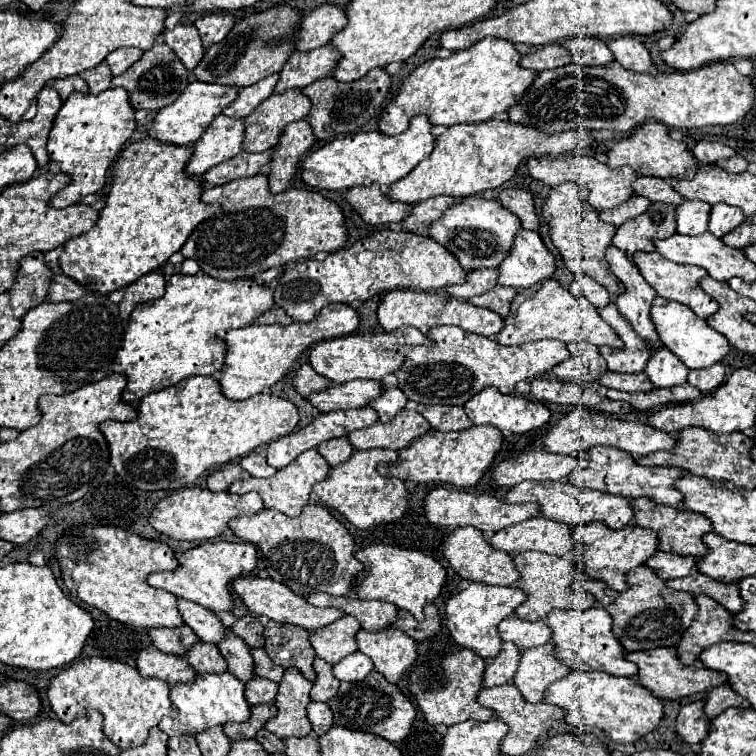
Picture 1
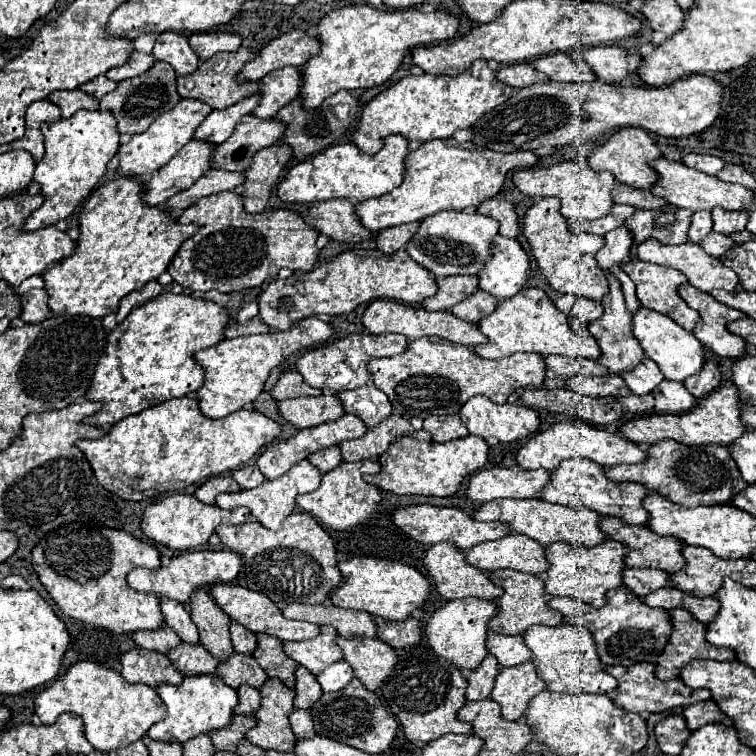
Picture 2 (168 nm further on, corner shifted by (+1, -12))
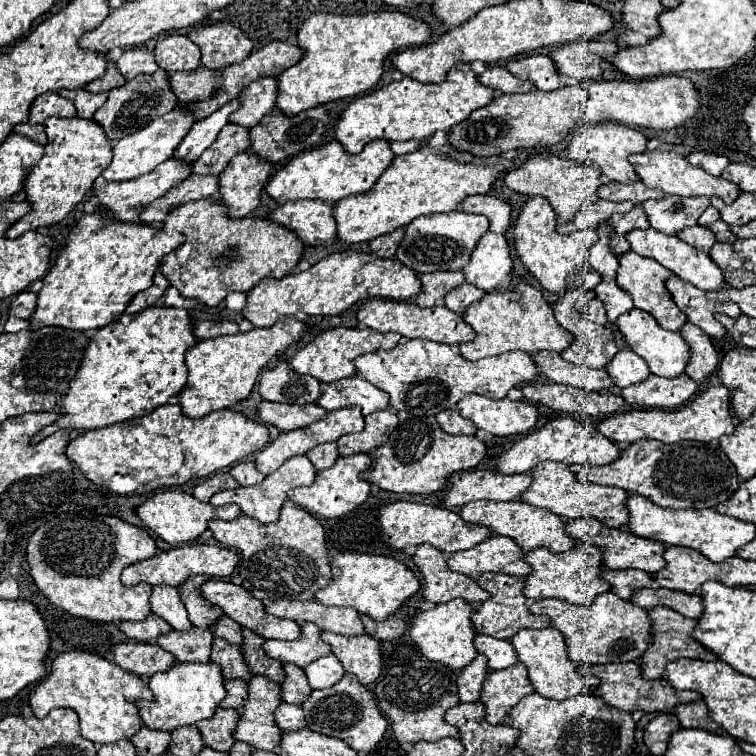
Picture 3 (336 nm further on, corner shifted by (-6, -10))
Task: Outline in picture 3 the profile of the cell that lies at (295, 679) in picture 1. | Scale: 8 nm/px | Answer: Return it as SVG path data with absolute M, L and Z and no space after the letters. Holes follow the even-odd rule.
M255 676L249 682L249 700L239 712L241 720L235 730L235 740L247 742L257 750L277 750L281 730L273 718L273 710L281 704L281 684L269 678Z

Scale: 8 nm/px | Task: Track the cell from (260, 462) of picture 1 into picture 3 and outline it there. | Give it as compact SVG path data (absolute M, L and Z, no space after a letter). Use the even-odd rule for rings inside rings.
M241 462L237 466L231 468L233 478L241 484L241 486L253 486L259 484L265 476L255 468L255 462Z

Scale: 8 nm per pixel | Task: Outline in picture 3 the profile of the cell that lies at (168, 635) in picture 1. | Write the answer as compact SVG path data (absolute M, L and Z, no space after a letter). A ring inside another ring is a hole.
M151 614L143 622L121 622L119 628L125 636L129 636L137 642L155 642L161 634L169 634L169 630L171 630L171 626L155 614Z

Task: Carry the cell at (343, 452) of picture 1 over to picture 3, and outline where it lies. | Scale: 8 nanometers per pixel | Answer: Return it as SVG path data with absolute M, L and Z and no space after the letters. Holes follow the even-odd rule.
M329 442L329 444L319 444L317 448L309 450L307 452L307 458L313 462L313 466L317 470L325 470L325 468L331 468L335 462L337 462L337 444L335 442Z

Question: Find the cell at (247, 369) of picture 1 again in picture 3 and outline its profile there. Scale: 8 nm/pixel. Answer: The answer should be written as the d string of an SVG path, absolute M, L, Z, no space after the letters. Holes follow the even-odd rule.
M283 316L271 328L253 328L251 332L239 332L235 336L219 336L201 340L187 350L185 362L189 368L187 386L179 394L179 404L189 418L203 418L215 410L229 408L247 398L263 370L263 366L277 354L299 342L307 324L295 316Z

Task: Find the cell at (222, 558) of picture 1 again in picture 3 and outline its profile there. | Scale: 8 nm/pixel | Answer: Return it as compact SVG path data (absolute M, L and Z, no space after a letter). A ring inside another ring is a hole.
M185 544L173 550L161 552L149 560L141 560L141 562L127 566L121 574L121 582L125 586L137 586L141 582L151 584L151 586L157 586L157 584L181 586L181 582L185 582L185 578L193 574L207 574L207 576L219 576L219 578L229 576L235 570L237 562L239 562L239 556L235 550L221 548L221 546L207 546L207 544Z

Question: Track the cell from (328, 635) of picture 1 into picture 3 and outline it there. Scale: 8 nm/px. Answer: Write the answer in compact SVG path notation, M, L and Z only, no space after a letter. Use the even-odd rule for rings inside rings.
M313 622L301 624L301 638L297 640L265 640L265 652L279 662L295 664L299 668L309 666L309 662L315 662L317 658L329 654L329 644L321 638L321 628Z

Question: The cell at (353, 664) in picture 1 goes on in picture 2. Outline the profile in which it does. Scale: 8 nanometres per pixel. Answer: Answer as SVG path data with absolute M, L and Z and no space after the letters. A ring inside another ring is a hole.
M340 660L336 664L330 664L326 670L322 670L316 676L316 680L318 680L318 684L324 692L334 692L338 688L344 688L352 678L354 678L354 672L344 660Z

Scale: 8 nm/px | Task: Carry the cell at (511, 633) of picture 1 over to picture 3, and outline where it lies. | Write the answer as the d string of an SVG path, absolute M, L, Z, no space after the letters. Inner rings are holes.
M477 634L475 648L477 648L477 652L481 652L489 658L491 670L509 668L511 664L517 662L517 652L513 650L513 644L509 640L499 640L499 638Z

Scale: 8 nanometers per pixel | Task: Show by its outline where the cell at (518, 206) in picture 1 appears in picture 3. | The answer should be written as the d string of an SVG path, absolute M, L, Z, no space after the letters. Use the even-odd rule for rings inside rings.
M491 194L465 198L461 206L463 206L465 212L487 216L489 222L491 222L489 230L495 232L495 234L505 234L509 224L511 224L511 206L505 200L495 198Z

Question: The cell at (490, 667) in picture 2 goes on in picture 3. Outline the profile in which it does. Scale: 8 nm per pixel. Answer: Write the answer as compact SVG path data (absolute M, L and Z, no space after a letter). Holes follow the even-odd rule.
M479 654L469 666L463 668L463 672L457 678L459 700L461 702L477 702L481 696L487 674L489 674L489 666L485 662L485 656Z

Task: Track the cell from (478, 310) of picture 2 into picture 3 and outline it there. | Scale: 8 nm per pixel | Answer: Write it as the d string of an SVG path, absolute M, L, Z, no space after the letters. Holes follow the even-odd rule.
M465 282L459 288L451 290L445 296L445 306L457 314L465 314L465 308L469 308L473 302L479 302L487 292L483 292L481 288L475 288L473 284Z

